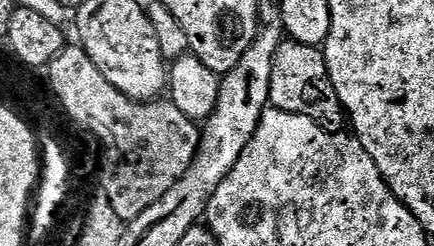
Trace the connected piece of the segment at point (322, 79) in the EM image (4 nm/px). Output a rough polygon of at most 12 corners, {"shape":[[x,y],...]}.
{"shape":[[283,40],[270,105],[324,129],[342,104],[319,46]]}

